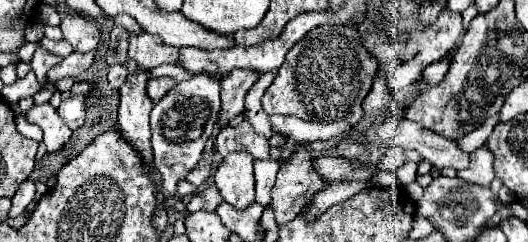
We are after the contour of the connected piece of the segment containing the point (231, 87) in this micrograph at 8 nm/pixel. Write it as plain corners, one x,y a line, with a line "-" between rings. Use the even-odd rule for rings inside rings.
235,68
221,80
221,128
225,128
233,116
245,110
245,96
257,78
259,72
255,70

